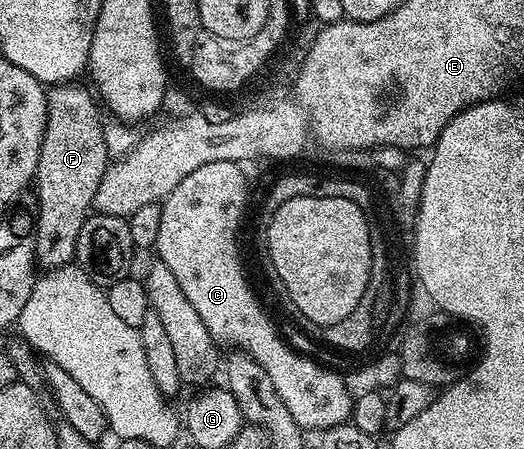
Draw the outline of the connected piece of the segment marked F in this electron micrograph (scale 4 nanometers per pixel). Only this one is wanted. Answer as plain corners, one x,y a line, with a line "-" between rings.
62,83
47,92
46,125
34,180
36,262
44,269
67,267
75,260
76,238
93,210
98,181
110,162
97,96
78,84

